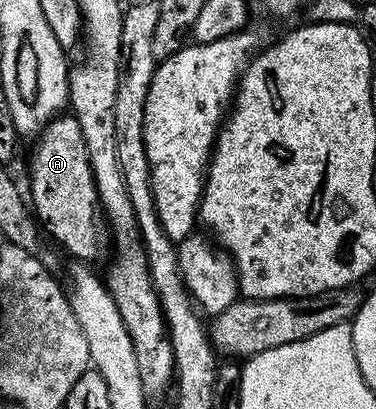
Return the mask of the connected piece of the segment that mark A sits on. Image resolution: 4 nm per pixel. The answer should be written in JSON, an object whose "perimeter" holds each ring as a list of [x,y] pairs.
{"perimeter":[[[64,112],[53,118],[51,122],[45,122],[36,140],[32,159],[28,162],[28,190],[26,186],[26,194],[30,199],[34,217],[42,227],[43,233],[47,237],[49,234],[62,249],[69,250],[74,256],[73,259],[92,264],[100,254],[102,211],[100,197],[94,184],[94,172],[90,168],[90,156],[86,152],[86,142],[82,140],[82,128],[79,127],[78,120],[73,114]]]}

